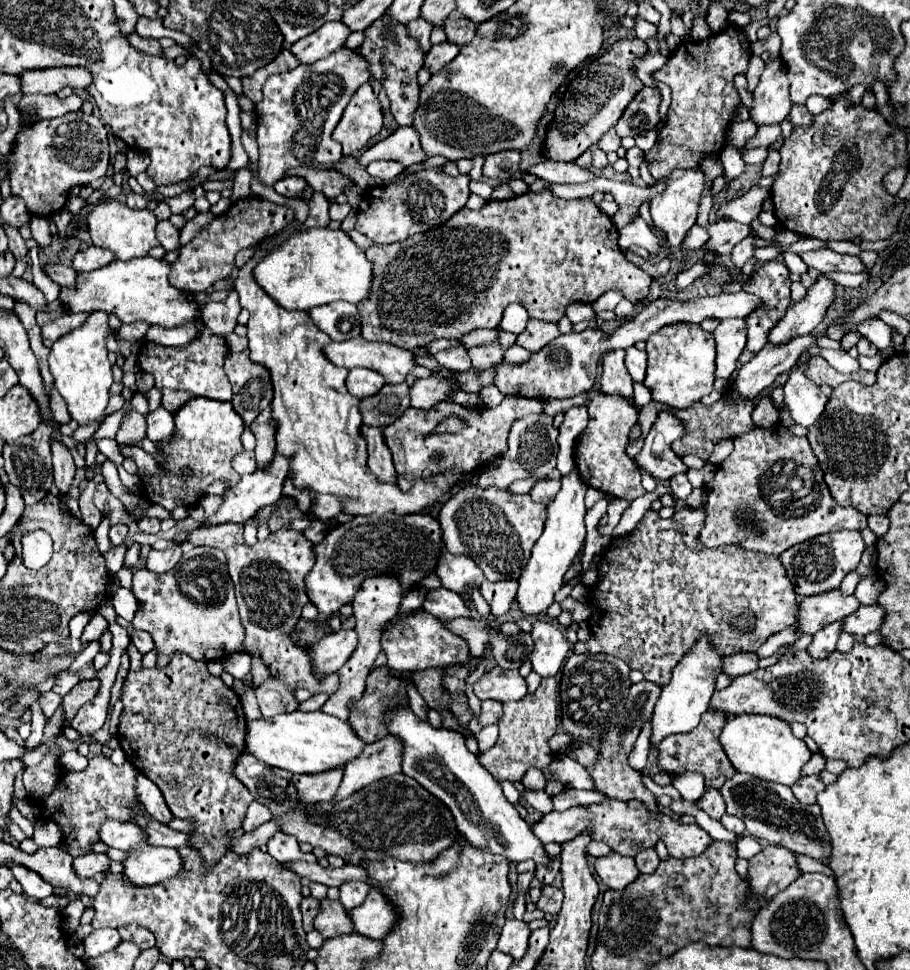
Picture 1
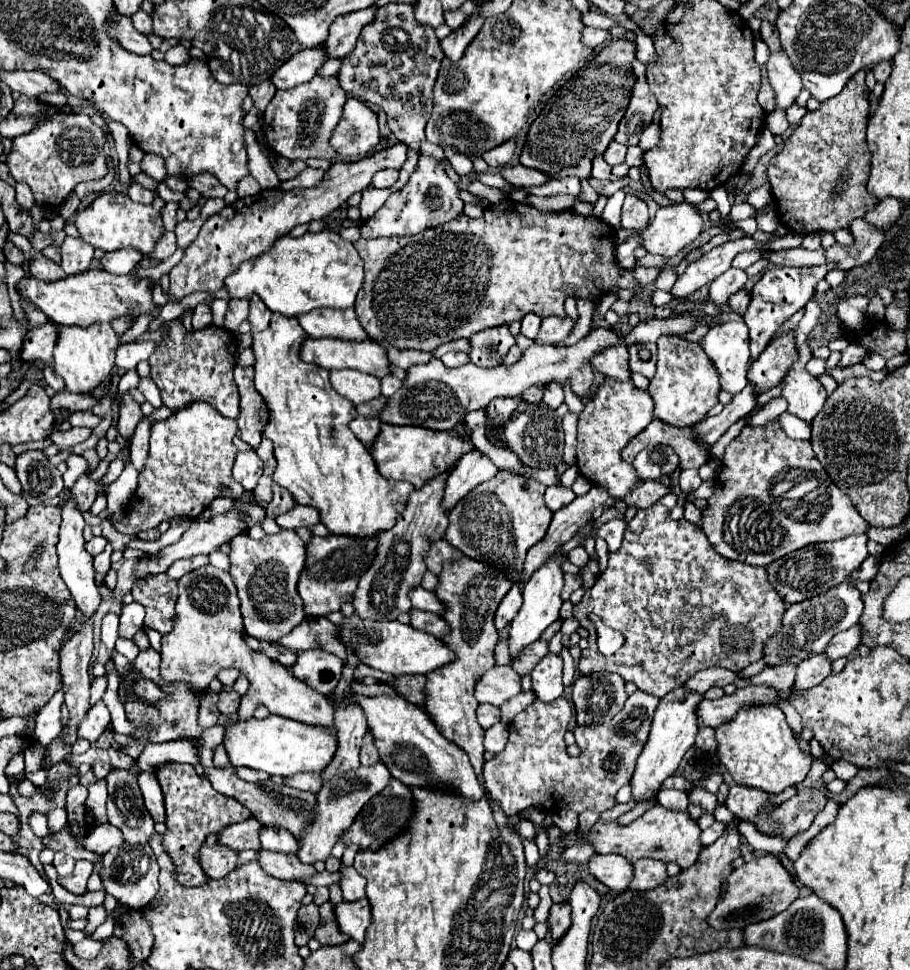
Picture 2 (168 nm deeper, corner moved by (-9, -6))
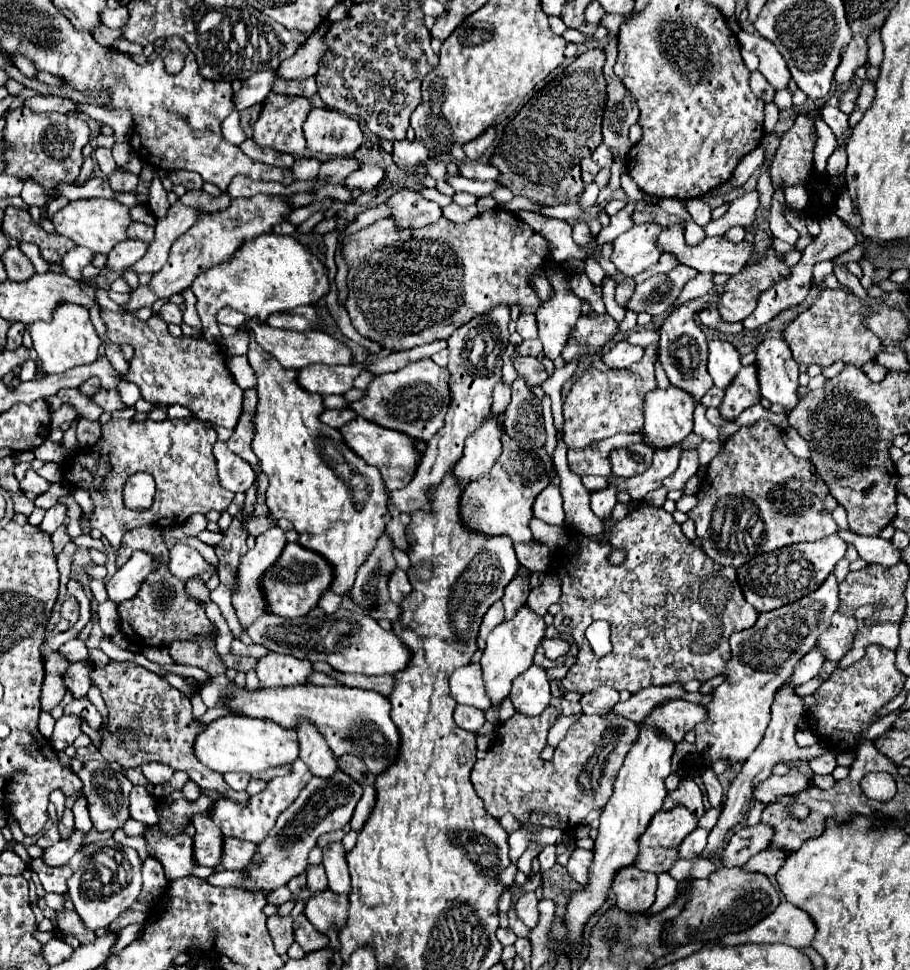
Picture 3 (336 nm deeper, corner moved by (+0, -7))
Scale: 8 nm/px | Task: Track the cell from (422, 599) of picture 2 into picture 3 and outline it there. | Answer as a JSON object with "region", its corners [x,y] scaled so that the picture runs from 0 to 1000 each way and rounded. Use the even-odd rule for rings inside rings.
{"region":[[[434,587],[430,597],[427,597],[427,613],[430,613],[430,620],[441,624],[441,618],[445,618],[445,613],[449,613],[449,609],[454,609],[452,601],[449,601],[449,595],[445,589],[441,587]]]}

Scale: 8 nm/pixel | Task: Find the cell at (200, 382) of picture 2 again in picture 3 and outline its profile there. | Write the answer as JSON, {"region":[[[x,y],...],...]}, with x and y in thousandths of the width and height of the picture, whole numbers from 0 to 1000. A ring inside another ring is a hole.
{"region":[[[111,319],[111,329],[118,337],[118,347],[124,354],[144,354],[148,358],[148,368],[142,374],[140,391],[151,395],[159,413],[168,418],[201,418],[216,432],[256,442],[265,428],[267,401],[256,393],[247,364],[241,354],[230,354],[225,347],[190,347],[184,333],[168,325],[162,331],[153,331],[144,323],[124,323]]]}

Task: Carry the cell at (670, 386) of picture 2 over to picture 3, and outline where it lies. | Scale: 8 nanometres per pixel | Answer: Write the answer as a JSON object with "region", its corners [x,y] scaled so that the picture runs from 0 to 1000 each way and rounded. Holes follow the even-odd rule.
{"region":[[[735,397],[733,401],[718,401],[713,403],[713,407],[709,407],[709,438],[707,438],[707,446],[711,448],[709,451],[709,457],[715,459],[718,463],[729,463],[729,461],[737,461],[737,459],[744,459],[746,455],[751,455],[759,444],[762,444],[762,424],[764,424],[764,415],[762,415],[762,409],[755,405],[755,403],[748,403],[748,399],[740,399]]]}

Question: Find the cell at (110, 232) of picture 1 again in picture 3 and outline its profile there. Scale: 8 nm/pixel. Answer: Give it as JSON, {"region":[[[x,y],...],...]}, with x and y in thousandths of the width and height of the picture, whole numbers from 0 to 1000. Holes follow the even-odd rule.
{"region":[[[85,205],[60,220],[58,232],[63,240],[76,244],[82,253],[91,253],[102,261],[118,263],[131,248],[140,246],[140,234],[146,230],[142,213],[126,205]]]}

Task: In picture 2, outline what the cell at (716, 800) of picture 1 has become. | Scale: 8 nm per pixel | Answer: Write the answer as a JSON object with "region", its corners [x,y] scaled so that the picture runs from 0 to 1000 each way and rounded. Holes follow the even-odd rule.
{"region":[[[798,808],[791,810],[791,816],[789,819],[780,819],[780,816],[771,814],[771,812],[758,814],[758,819],[756,819],[756,825],[758,825],[756,837],[758,837],[758,841],[763,845],[767,845],[774,837],[785,837],[787,829],[798,825],[798,819],[800,819],[800,810]]]}

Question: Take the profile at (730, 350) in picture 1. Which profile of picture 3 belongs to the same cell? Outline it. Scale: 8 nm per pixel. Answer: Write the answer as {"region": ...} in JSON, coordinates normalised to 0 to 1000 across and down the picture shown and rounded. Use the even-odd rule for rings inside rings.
{"region":[[[779,349],[777,380],[786,399],[797,401],[805,393],[812,378],[814,378],[814,368],[805,354],[795,349]]]}

